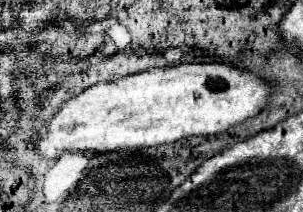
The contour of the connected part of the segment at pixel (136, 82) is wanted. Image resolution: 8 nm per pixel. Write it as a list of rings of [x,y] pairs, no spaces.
[[[226,63],[156,67],[118,81],[96,83],[68,97],[30,143],[42,157],[54,159],[66,151],[114,153],[174,143],[192,135],[216,135],[258,115],[266,107],[268,93],[270,87],[262,79]]]

